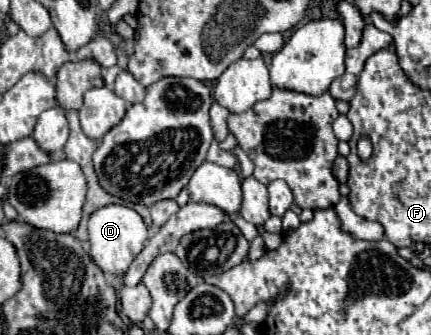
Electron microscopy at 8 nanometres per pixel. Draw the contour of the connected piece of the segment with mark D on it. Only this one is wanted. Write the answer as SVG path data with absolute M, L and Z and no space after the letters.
M111 205L95 211L89 219L89 253L93 261L109 275L121 277L127 273L131 261L141 253L147 243L147 225L141 215L123 205Z

